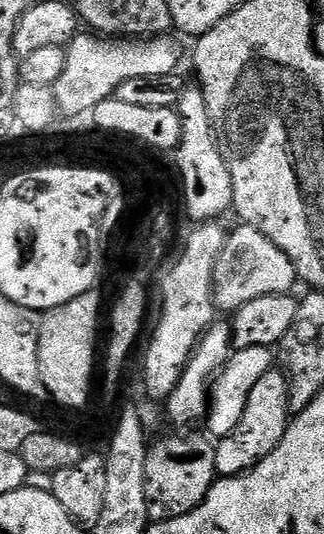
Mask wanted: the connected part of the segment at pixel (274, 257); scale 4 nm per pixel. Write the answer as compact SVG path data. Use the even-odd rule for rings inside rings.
M241 224L237 229L230 231L225 238L225 245L215 262L213 271L213 302L218 309L226 314L232 314L247 302L255 302L255 298L263 298L267 294L276 292L292 293L293 284L298 283L295 266L259 230Z

